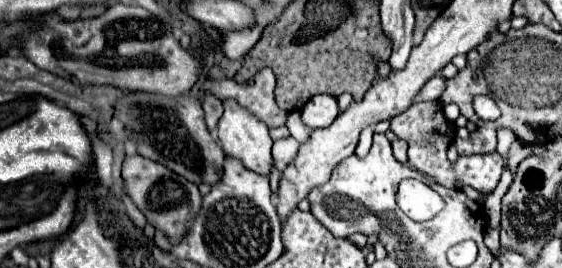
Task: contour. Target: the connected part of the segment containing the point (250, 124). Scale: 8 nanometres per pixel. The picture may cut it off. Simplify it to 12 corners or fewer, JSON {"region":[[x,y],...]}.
{"region":[[225,100],[223,152],[269,176],[273,140],[267,126]]}

